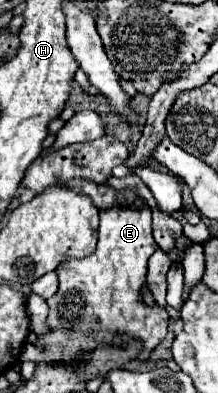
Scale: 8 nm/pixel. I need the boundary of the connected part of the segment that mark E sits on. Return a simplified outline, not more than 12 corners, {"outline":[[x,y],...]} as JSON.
{"outline":[[100,212],[92,256],[62,262],[48,334],[20,362],[74,364],[96,346],[168,334],[142,298],[152,212]]}

